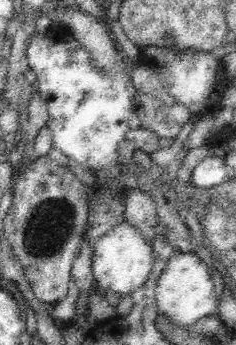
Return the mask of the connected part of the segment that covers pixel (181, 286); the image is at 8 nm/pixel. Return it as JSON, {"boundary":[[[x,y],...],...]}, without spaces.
{"boundary":[[[174,248],[155,287],[154,298],[158,313],[167,316],[177,326],[193,325],[198,319],[211,315],[218,304],[218,296],[213,291],[212,276],[208,262],[201,255]]]}

